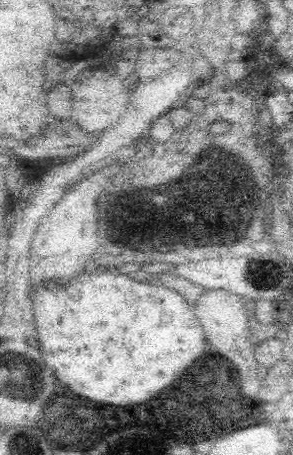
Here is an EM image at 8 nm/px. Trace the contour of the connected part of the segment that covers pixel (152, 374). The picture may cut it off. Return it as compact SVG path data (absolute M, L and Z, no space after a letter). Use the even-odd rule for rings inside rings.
M96 268L96 276L92 274L80 274L74 276L68 284L44 284L36 288L34 294L34 316L36 316L36 326L38 326L38 340L40 340L40 350L42 350L42 359L52 368L54 376L68 386L72 392L94 400L98 404L104 406L134 406L134 404L142 404L148 398L158 396L158 392L170 388L170 384L174 384L174 376L182 376L182 372L186 372L186 368L190 368L190 364L202 360L204 352L206 352L206 341L202 336L202 326L198 324L198 320L194 320L193 308L190 308L187 300L184 300L180 293L168 288L160 288L160 286L152 286L152 284L144 284L144 282L136 282L128 274L116 272L111 268Z

